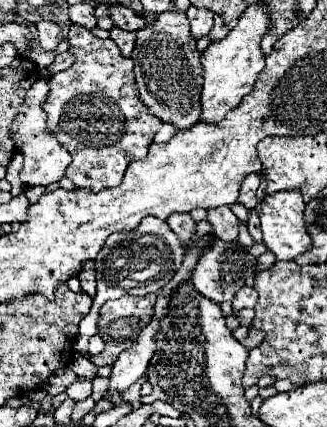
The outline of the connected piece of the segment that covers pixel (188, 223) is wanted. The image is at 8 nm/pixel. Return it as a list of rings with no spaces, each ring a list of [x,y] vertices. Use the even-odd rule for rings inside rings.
[[[173,214],[171,220],[167,220],[167,224],[179,236],[181,242],[187,242],[195,234],[195,226],[197,226],[191,214]]]

